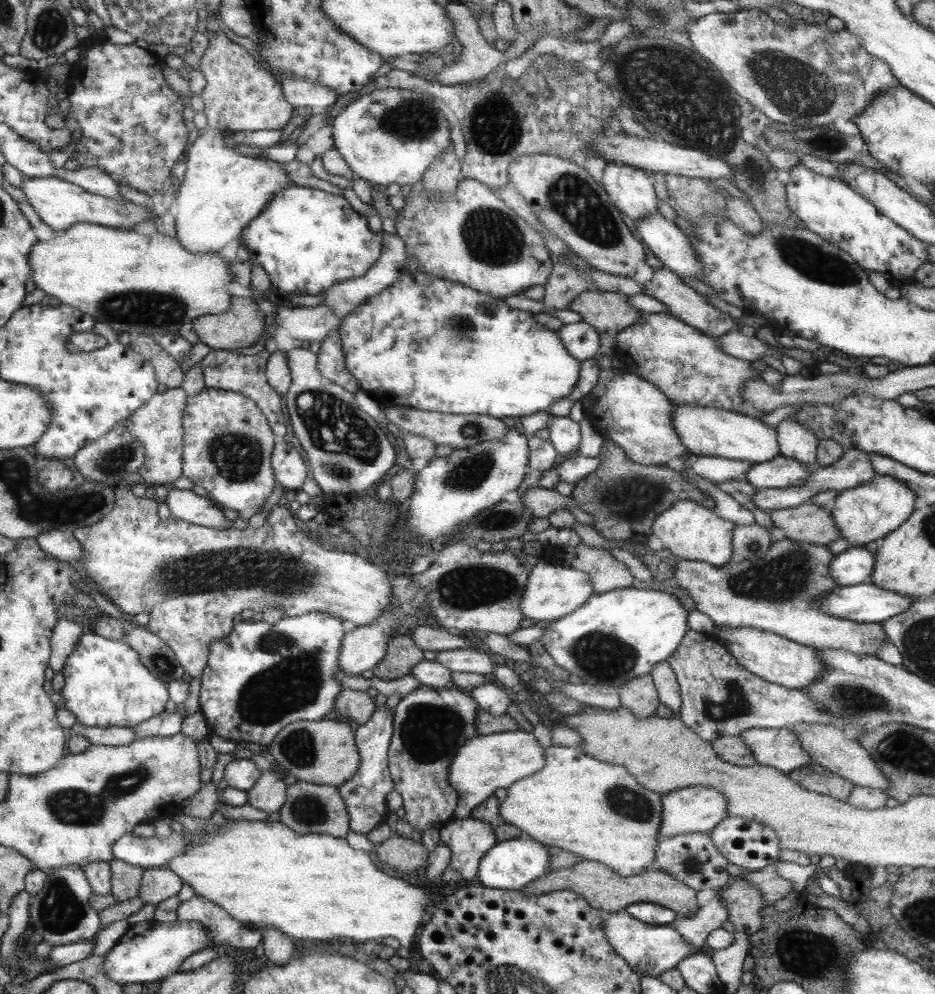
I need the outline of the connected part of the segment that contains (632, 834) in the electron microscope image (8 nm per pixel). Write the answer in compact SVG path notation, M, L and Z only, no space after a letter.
M550 745L544 749L544 757L545 764L540 771L506 788L505 798L499 802L499 815L509 824L519 827L523 836L530 836L542 845L563 848L581 859L604 864L618 876L636 876L651 867L660 841L663 796L652 789L641 788L639 784L635 786L635 777L621 765L599 761L575 746Z

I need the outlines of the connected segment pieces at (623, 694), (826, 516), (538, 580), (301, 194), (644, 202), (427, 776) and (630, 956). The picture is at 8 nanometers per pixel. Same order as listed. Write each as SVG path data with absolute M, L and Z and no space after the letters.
M650 674L637 676L619 686L618 695L620 706L628 708L641 719L655 714L656 708L660 706L659 693Z
M809 501L799 506L769 511L775 528L785 533L785 538L798 544L829 545L840 539L831 512Z
M538 560L529 572L528 584L520 601L521 612L531 620L557 620L588 602L593 594L591 578L581 569L552 565L547 560Z
M288 183L283 191L277 192L273 199L269 200L264 210L248 223L240 235L240 242L247 249L247 261L260 266L268 275L271 291L277 289L281 293L291 295L320 294L325 289L344 280L363 276L368 268L380 258L383 250L383 234L373 234L367 230L367 218L351 210L351 206L345 202L345 198L313 190L302 188Z
M607 162L602 171L601 184L609 199L620 208L621 214L631 220L658 212L651 174L647 171Z
M419 686L407 693L403 698L392 702L393 734L388 748L388 768L395 791L401 795L404 819L419 832L429 826L445 825L455 814L456 802L459 798L448 781L448 768L456 752L461 746L476 735L476 701L467 692L459 688L431 688Z
M627 912L604 914L603 929L613 951L620 957L624 957L629 968L632 968L633 972L640 977L643 975L659 977L662 972L676 968L676 964L692 952L692 948L686 944L675 928L669 925L651 926L645 921L628 916Z

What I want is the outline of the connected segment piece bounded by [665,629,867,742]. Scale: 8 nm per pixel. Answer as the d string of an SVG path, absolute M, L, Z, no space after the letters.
M688 629L679 646L665 661L675 674L682 698L677 717L701 740L711 742L724 736L739 735L749 728L785 728L805 722L833 725L858 742L857 738L867 731L861 721L833 717L801 689L785 688L744 670L724 645L704 632Z

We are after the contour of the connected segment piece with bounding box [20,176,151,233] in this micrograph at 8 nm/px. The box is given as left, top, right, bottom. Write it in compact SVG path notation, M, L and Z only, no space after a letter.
M27 176L20 188L33 206L35 212L45 224L55 233L63 232L67 228L79 223L105 225L106 227L132 229L134 224L147 222L151 213L145 207L134 204L125 198L109 198L96 193L88 192L81 186L56 176L31 178Z

